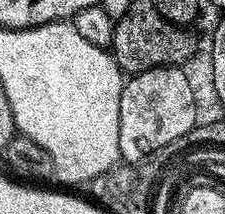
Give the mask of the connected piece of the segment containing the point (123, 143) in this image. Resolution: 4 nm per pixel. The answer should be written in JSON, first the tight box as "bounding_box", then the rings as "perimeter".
{"bounding_box":[119,66,195,164],"perimeter":[[[160,66],[136,72],[124,83],[119,107],[119,154],[123,164],[139,163],[144,154],[153,154],[173,142],[192,135],[195,122],[195,88],[179,66]]]}

